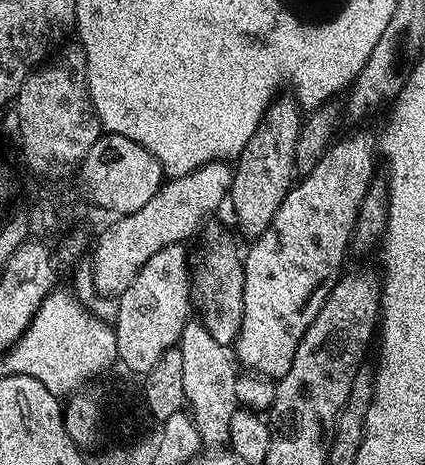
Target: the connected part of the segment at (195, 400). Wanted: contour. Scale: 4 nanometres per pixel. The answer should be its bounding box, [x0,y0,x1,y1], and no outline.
[177,321,240,445]

